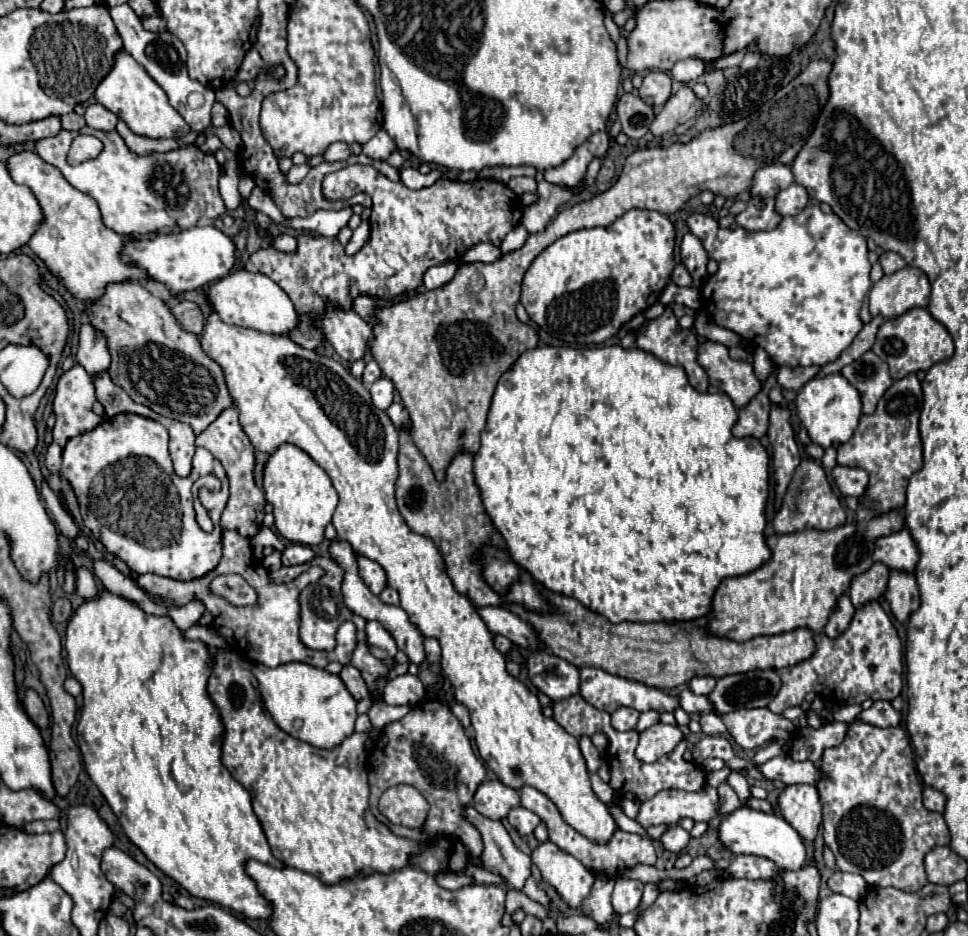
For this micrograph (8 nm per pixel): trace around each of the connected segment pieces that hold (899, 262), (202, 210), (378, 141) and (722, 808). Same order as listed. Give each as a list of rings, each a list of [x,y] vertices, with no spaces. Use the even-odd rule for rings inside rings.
[[[883,252],[881,258],[879,258],[879,262],[881,262],[885,274],[893,274],[893,272],[897,272],[897,270],[901,270],[901,268],[907,266],[905,260],[897,252]]]
[[[85,126],[79,132],[61,130],[53,138],[39,140],[35,144],[35,152],[47,164],[59,168],[73,188],[93,196],[99,204],[103,224],[123,236],[143,236],[155,234],[155,230],[171,232],[175,228],[191,228],[199,222],[199,218],[215,220],[221,218],[227,210],[219,194],[221,166],[213,154],[205,154],[197,146],[185,146],[165,154],[137,156],[125,146],[117,130],[99,132]],[[79,134],[97,136],[105,148],[95,160],[71,166],[65,158],[71,142]]]
[[[379,130],[367,144],[363,144],[363,154],[373,160],[387,160],[395,148],[391,136],[385,130]]]
[[[725,780],[717,786],[717,792],[719,792],[719,804],[717,804],[717,814],[729,814],[737,808],[741,808],[741,800],[737,796],[737,792],[731,788],[731,784]]]

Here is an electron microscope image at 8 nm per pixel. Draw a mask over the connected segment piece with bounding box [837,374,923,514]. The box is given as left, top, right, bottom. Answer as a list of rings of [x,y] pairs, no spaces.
[[[915,374],[897,380],[879,400],[877,410],[871,416],[861,416],[859,428],[853,438],[837,448],[839,466],[855,466],[869,472],[867,496],[873,500],[869,506],[875,514],[901,508],[905,504],[905,490],[911,474],[923,468],[923,448],[919,438],[919,414],[921,414],[923,390]]]

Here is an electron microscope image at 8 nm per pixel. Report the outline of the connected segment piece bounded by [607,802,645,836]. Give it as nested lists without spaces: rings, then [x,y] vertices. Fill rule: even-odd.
[[[611,802],[611,804],[607,804],[607,806],[609,806],[609,812],[613,814],[613,818],[615,818],[615,822],[617,822],[617,826],[619,826],[621,830],[625,830],[625,832],[635,832],[635,834],[645,836],[645,828],[639,826],[633,818],[627,818],[625,814],[621,814],[621,810],[619,810],[619,806],[617,806],[615,802]]]

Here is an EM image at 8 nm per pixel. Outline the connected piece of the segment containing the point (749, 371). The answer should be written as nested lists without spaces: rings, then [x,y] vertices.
[[[703,342],[699,346],[699,364],[709,374],[709,382],[721,388],[737,408],[743,408],[759,394],[761,382],[757,380],[753,366],[745,360],[733,360],[727,348],[717,342]]]

